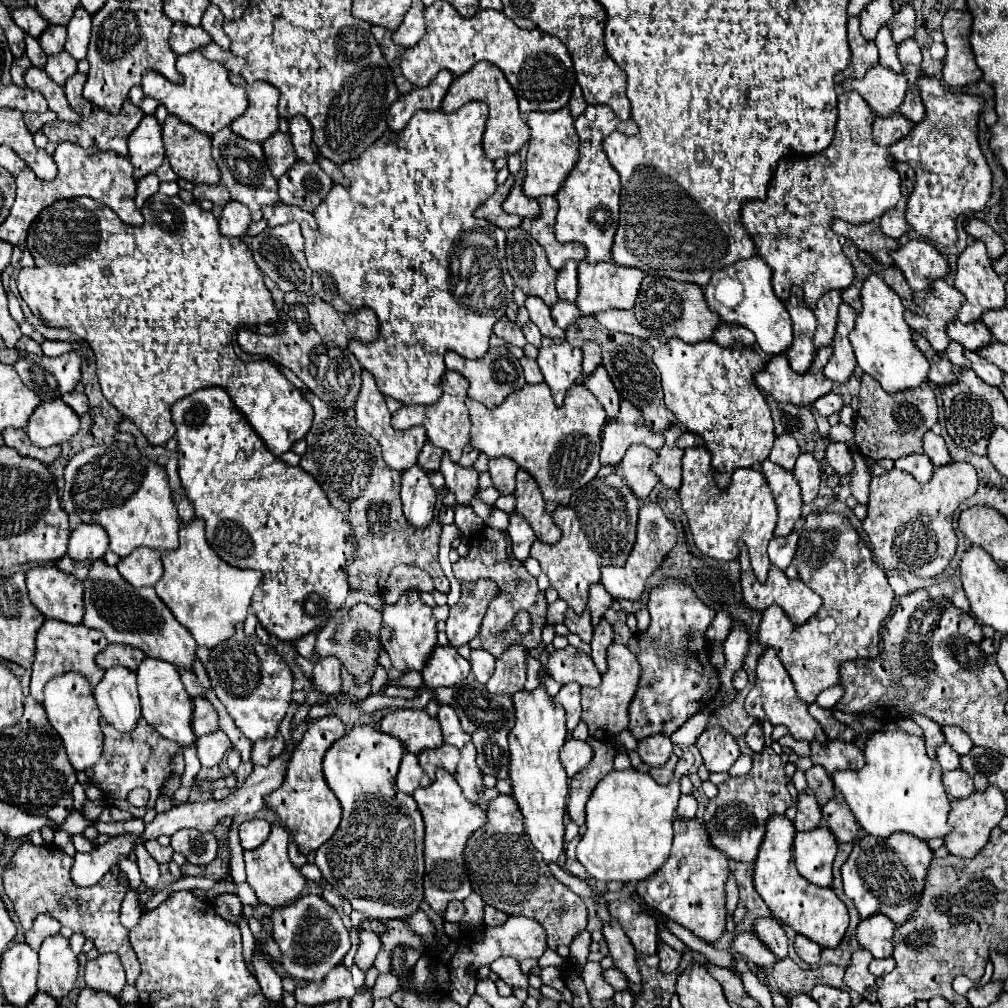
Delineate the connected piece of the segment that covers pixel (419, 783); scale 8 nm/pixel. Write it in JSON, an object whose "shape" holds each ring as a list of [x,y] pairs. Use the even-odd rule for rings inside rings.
{"shape":[[[404,752],[400,772],[398,772],[398,778],[396,778],[398,788],[404,794],[414,794],[416,788],[426,788],[426,786],[430,786],[430,782],[432,780],[420,770],[416,754],[414,752]]]}

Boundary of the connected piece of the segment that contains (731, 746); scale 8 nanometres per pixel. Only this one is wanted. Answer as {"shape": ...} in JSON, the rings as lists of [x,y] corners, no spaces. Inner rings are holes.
{"shape":[[[706,728],[698,740],[696,746],[704,758],[704,766],[710,772],[726,772],[740,756],[740,748],[730,732],[724,728]]]}

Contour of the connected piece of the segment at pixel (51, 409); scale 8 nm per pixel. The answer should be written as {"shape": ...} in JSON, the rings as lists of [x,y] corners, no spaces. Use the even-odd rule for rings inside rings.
{"shape":[[[60,398],[42,402],[30,416],[26,432],[36,446],[54,446],[66,442],[78,432],[78,416]]]}

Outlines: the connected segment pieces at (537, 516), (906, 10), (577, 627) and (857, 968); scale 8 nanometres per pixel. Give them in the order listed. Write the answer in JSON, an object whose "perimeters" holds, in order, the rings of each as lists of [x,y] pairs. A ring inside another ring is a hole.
{"perimeters":[[[[522,468],[516,474],[516,510],[532,526],[538,540],[542,540],[546,544],[558,542],[560,530],[544,508],[542,492],[540,492],[536,480]]],[[[910,4],[902,6],[888,22],[888,28],[892,32],[892,38],[896,44],[900,44],[906,38],[914,36],[914,8]]],[[[586,608],[582,614],[574,614],[574,610],[566,610],[566,618],[564,618],[564,624],[566,628],[580,636],[584,642],[590,642],[592,638],[592,624],[590,624],[590,610]]],[[[864,948],[856,950],[852,954],[852,962],[846,968],[846,976],[844,982],[848,988],[856,990],[858,994],[862,994],[866,1000],[876,1000],[876,976],[870,974],[868,964],[872,960],[872,954]]]]}

